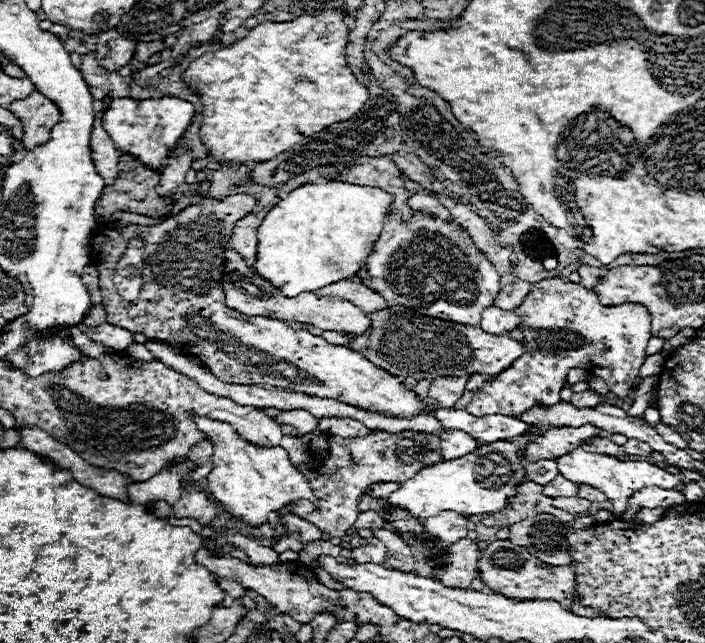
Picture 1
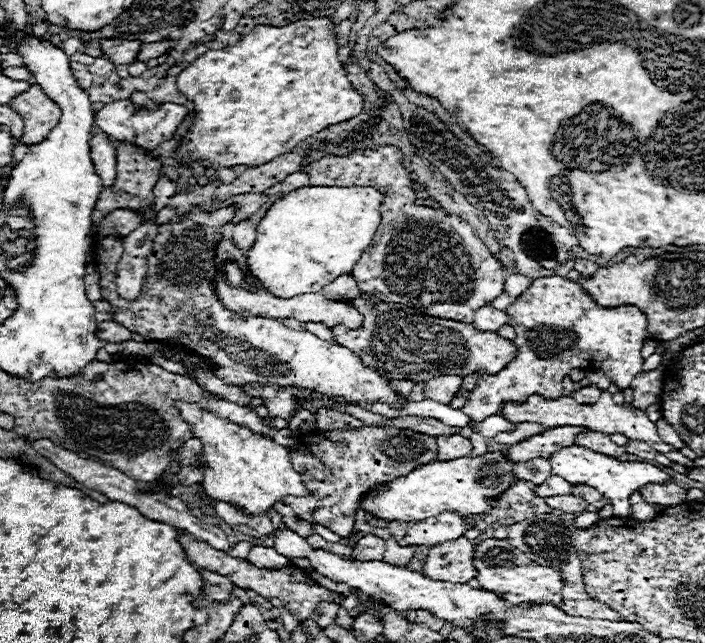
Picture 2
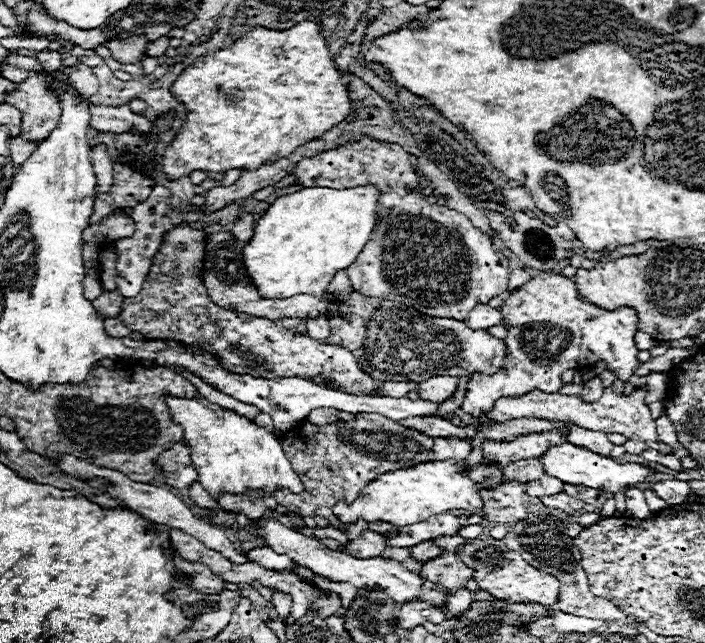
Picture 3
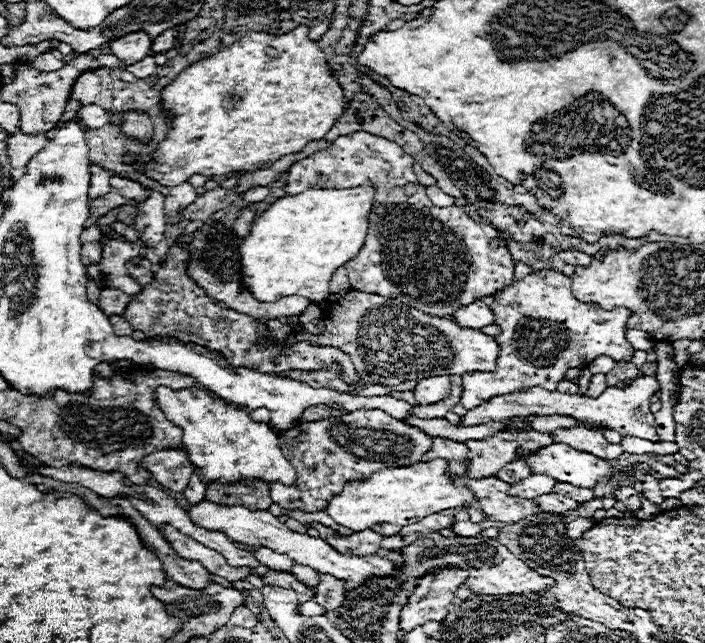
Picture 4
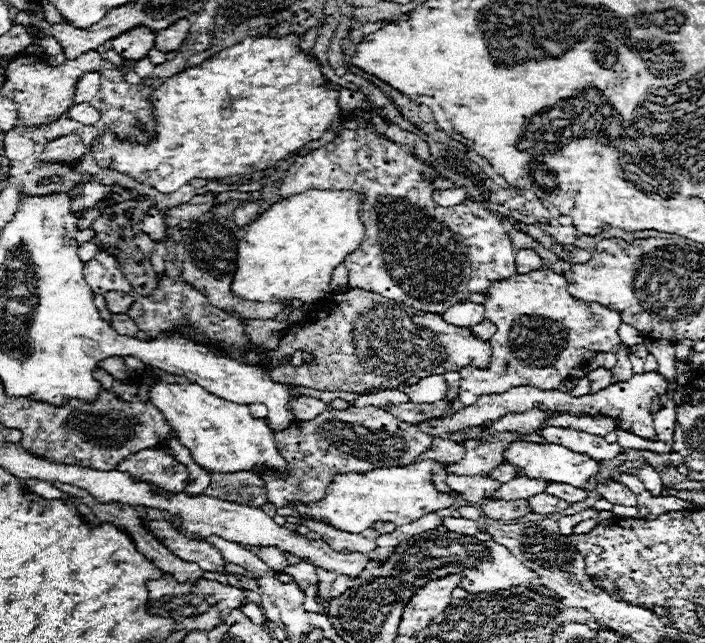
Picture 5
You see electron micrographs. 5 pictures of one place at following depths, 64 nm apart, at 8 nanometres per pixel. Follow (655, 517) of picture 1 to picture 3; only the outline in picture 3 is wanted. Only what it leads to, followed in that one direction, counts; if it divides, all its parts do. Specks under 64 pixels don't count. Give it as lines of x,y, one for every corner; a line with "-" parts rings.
630,488
630,492
626,492
626,506
628,506
630,514
640,520
648,520
654,514
648,508
648,502
646,502
642,490
638,490
638,488

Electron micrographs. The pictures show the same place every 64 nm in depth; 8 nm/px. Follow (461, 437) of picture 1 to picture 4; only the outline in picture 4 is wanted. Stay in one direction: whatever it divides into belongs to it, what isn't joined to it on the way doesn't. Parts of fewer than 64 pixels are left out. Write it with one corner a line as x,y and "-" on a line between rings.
434,438
434,444
430,452
424,456
424,460
432,460
432,458
446,458
450,462
462,462
468,458
468,446
464,442

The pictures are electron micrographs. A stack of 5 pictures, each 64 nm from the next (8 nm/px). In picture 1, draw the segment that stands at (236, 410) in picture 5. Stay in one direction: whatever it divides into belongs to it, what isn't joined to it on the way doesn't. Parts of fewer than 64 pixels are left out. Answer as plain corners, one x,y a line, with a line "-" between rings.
198,418
196,420
198,428
210,434
210,442
214,444
214,470
208,474
208,494
220,502
230,514
240,518
244,524
252,528
260,528
260,524
268,522
268,514
276,512
284,506
292,508
296,500
310,500
318,502
314,490
310,488
308,480
294,470
290,464
288,452
284,448
256,448
242,440
230,424
208,420
208,418

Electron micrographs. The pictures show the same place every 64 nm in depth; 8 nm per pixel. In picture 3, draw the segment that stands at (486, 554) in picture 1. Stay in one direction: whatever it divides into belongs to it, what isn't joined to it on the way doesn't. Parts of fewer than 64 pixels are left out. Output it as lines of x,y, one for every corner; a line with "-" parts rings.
494,538
468,540
468,544
462,546
460,556
470,564
470,568
474,568
472,578
478,582
480,590
492,594
494,598
510,600
510,602
532,602
544,606
558,602
558,588
560,588
558,578
530,566
520,552
510,550
502,540
494,540

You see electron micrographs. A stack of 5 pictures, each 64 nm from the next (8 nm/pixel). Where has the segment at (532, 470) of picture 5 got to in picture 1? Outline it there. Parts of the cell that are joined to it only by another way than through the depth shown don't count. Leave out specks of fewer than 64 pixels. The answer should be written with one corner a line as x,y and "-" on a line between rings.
582,448
560,456
558,458
558,470
562,476
566,476
566,480
574,480
574,484
590,484
594,488
598,488
600,492
606,494
608,500
612,500
614,506
614,514
620,516
626,506
628,506
628,498
648,486
658,486
664,490
682,490
682,480
674,474
668,474
666,470
658,468
656,464
650,462
622,462
614,456
604,456
604,454
594,454
594,452
586,452

